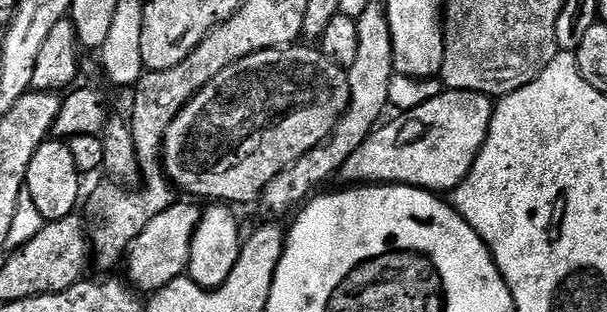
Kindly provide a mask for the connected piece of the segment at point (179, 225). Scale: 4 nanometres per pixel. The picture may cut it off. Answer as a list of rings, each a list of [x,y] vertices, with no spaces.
[[[175,202],[168,210],[156,214],[156,218],[152,218],[152,222],[144,226],[144,230],[131,244],[130,251],[124,260],[124,268],[130,271],[129,283],[139,293],[159,292],[161,288],[168,286],[168,282],[172,282],[187,271],[190,247],[200,219],[200,208],[194,205],[197,203],[186,203],[190,204]]]

